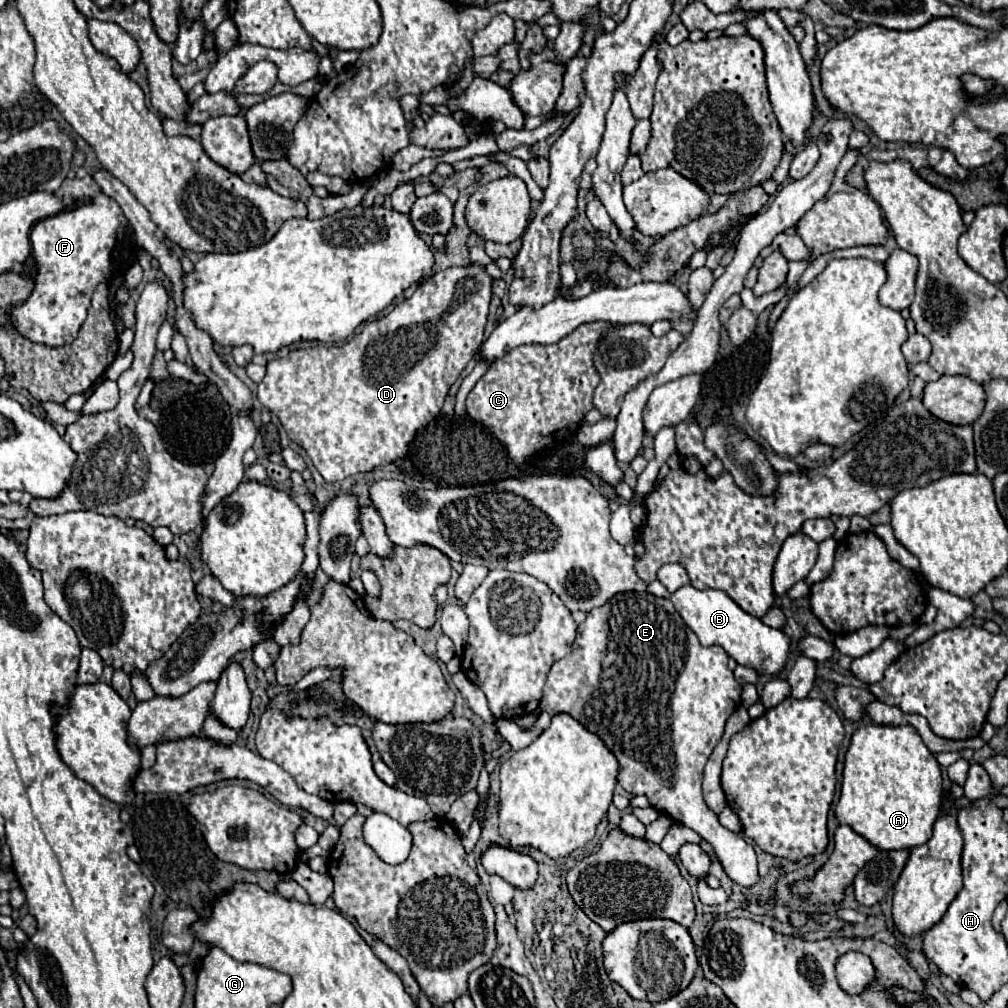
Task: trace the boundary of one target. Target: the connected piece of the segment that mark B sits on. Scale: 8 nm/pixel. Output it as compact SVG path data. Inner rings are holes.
M682 586L670 596L676 612L682 616L686 626L698 636L702 646L722 646L728 656L738 664L750 666L760 674L778 674L790 652L790 638L776 628L762 624L756 616L744 612L726 592L722 590L698 590L694 586Z

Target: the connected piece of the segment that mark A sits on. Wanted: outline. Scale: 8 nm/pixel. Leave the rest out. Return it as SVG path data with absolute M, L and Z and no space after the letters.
M870 724L852 734L842 774L842 794L834 812L840 824L848 824L880 850L906 850L922 846L932 838L932 826L940 812L942 772L934 754L922 742L914 726L884 726Z

